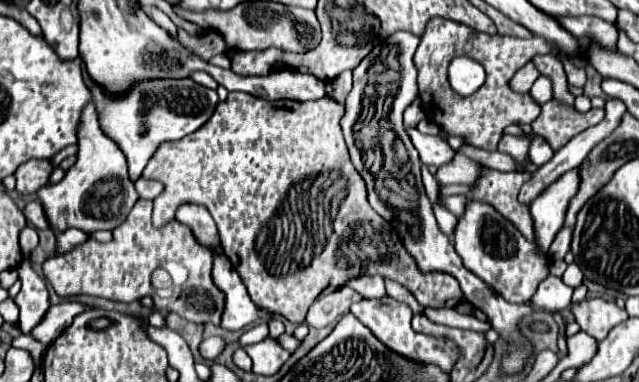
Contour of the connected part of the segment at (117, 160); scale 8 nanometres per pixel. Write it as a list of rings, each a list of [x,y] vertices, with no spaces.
[[[93,102],[87,104],[81,116],[77,162],[67,170],[59,184],[41,188],[37,196],[53,232],[65,232],[67,228],[79,228],[83,232],[113,230],[127,218],[137,202],[135,186],[127,174],[125,156],[117,144],[103,134]]]

